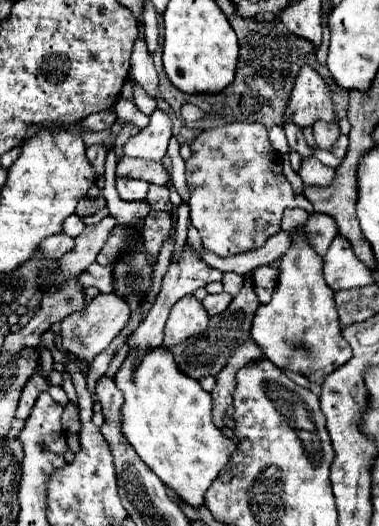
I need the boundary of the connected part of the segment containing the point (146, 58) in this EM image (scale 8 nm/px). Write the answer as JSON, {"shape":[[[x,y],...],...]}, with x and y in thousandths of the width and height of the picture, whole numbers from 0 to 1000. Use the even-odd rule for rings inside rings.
{"shape":[[[367,40],[361,55],[367,55],[367,70],[361,70],[351,101],[346,101],[340,146],[361,162],[372,162],[388,181],[414,181],[420,146],[414,146],[414,135],[409,135],[409,124],[404,124],[404,105],[393,101],[388,82],[383,82],[383,48]]]}

